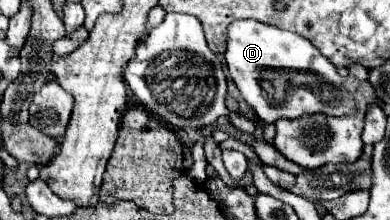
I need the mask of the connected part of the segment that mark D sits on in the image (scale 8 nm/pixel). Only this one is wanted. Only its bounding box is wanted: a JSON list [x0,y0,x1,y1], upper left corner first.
[224,19,356,123]

